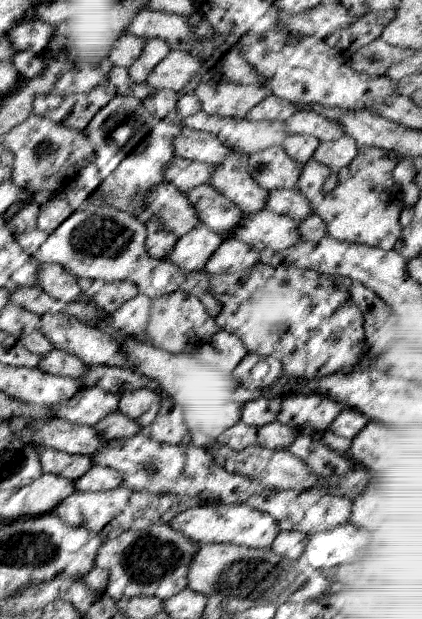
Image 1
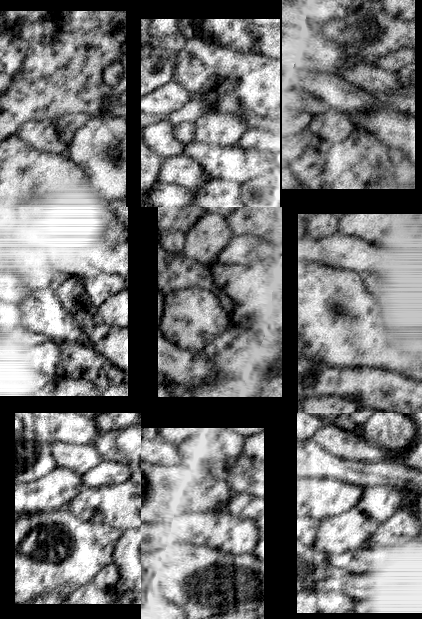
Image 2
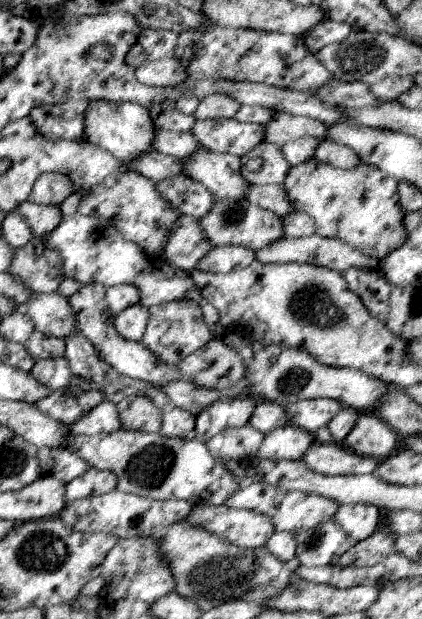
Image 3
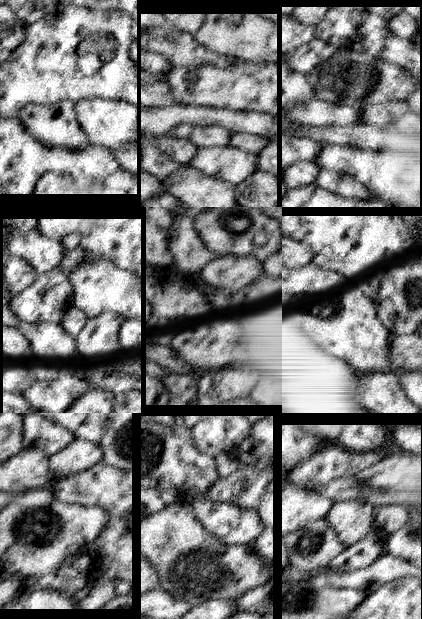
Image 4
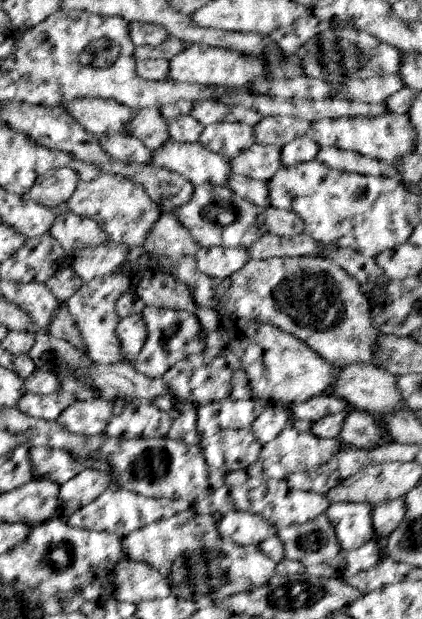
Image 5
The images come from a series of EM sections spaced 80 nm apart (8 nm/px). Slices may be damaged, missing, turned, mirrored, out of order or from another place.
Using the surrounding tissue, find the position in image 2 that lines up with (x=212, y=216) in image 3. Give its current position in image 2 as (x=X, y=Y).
(x=227, y=208)

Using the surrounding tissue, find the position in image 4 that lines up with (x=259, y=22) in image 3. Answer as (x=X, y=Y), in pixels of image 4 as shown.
(x=257, y=48)

